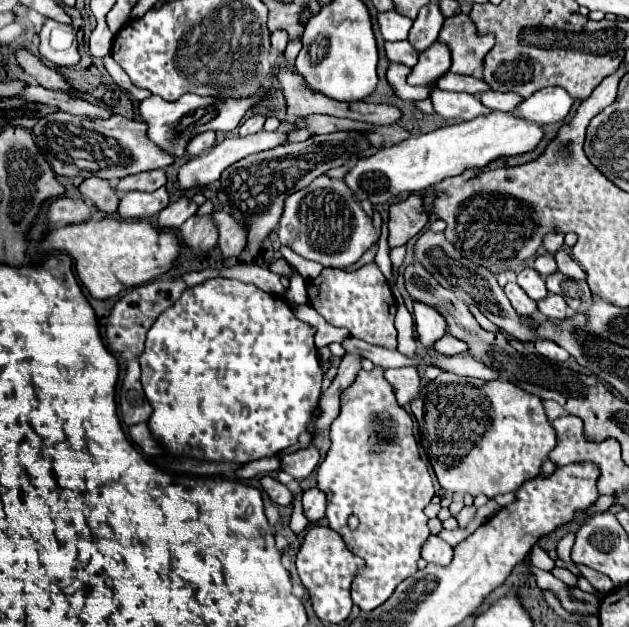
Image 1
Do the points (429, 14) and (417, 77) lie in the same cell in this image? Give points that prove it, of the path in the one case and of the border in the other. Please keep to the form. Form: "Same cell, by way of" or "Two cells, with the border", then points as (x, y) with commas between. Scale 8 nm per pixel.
Two cells, with the border (419, 52), (424, 51), (424, 49), (428, 49), (428, 47), (430, 47), (430, 45), (432, 45), (434, 41), (439, 40)

